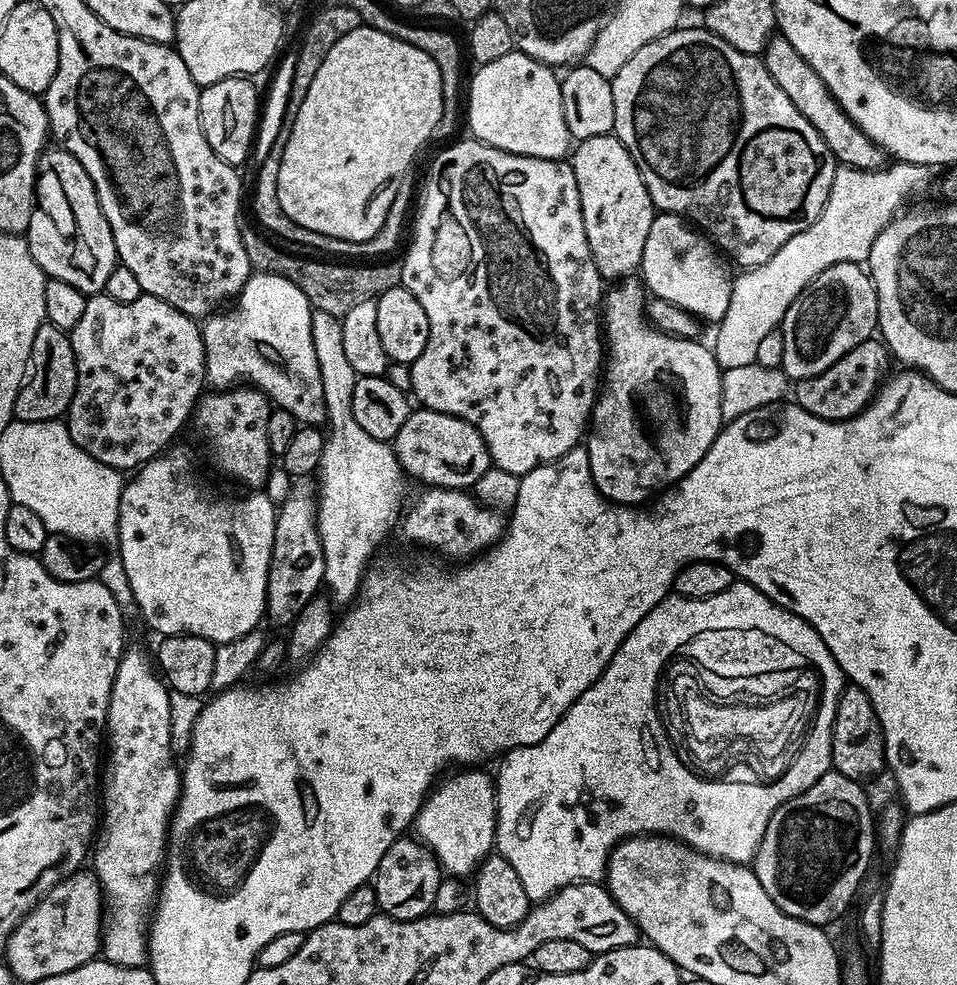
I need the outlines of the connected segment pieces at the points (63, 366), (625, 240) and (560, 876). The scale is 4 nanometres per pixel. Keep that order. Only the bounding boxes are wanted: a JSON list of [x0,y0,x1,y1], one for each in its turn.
[[13,323,76,422],[570,134,654,282],[494,582,846,902]]

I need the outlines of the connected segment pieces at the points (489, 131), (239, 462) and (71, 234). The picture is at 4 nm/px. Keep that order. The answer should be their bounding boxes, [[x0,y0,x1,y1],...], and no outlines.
[[466,50,573,160],[190,386,274,490],[26,146,118,297]]

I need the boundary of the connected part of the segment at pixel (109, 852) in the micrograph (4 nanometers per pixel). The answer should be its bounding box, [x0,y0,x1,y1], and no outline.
[91,647,182,968]

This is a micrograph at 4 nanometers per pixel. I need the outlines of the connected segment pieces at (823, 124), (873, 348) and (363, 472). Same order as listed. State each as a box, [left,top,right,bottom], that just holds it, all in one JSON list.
[[762,34,886,170],[794,339,890,420],[310,311,406,606]]

